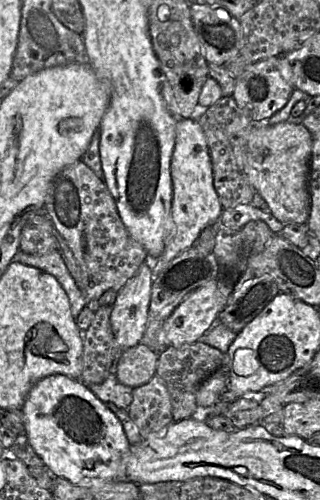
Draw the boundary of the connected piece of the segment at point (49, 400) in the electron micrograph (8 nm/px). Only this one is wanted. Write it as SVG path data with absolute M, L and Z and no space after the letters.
M52 375L41 379L29 391L21 411L25 417L25 434L29 443L54 478L64 478L73 484L85 478L126 480L125 464L131 444L123 425L105 403L80 380L65 375Z

